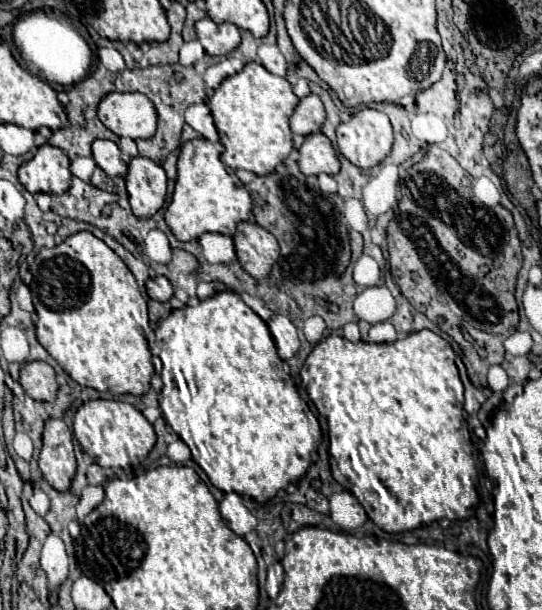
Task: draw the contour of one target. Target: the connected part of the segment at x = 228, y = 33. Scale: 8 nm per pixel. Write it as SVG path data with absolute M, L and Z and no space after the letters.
M210 17L196 23L198 41L208 55L228 55L240 45L240 31L232 23L214 23Z

